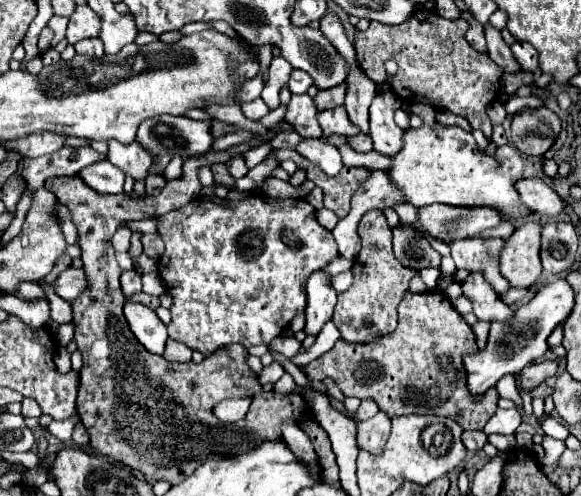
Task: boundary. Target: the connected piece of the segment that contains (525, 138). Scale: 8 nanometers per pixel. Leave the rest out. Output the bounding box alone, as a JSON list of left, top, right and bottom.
[512,107,560,157]

